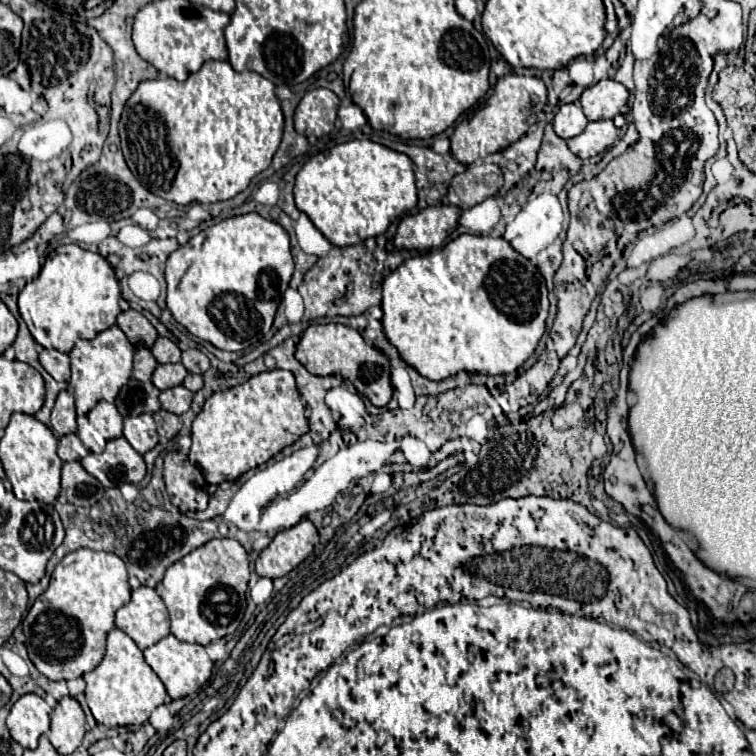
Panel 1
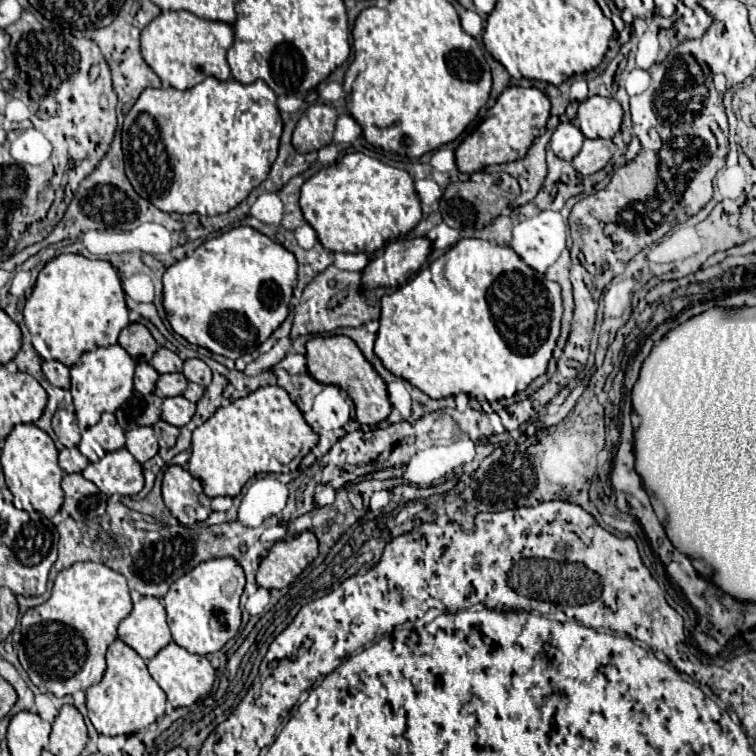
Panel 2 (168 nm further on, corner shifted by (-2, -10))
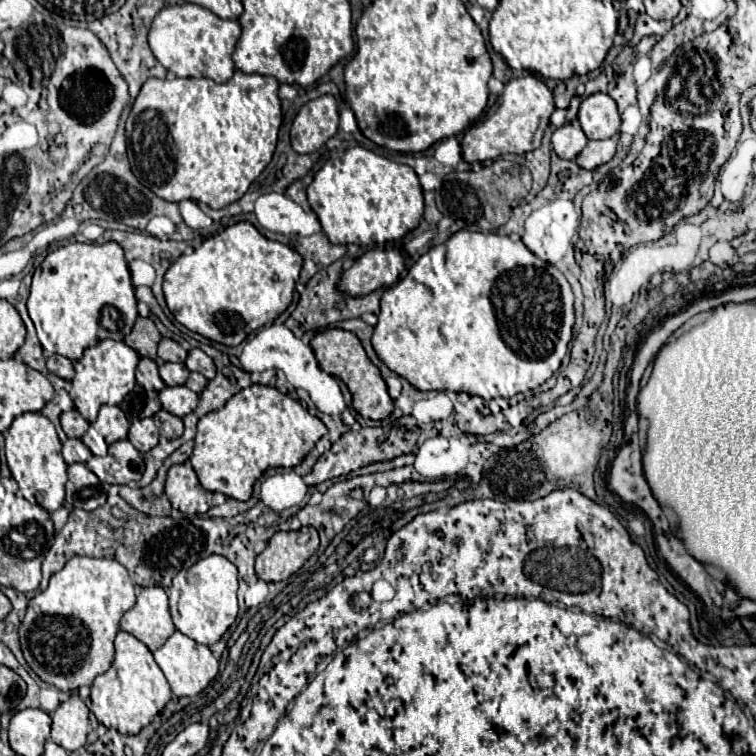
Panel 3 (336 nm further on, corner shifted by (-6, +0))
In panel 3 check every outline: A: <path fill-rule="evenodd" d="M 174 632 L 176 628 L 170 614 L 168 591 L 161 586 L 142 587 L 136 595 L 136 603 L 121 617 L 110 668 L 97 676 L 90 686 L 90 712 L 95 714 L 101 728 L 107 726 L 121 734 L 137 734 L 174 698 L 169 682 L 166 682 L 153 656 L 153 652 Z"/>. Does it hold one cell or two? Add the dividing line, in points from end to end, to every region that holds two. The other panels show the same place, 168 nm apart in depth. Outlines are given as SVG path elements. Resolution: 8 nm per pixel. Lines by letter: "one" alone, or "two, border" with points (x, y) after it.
A: two, border (120, 631), (128, 631), (134, 635), (152, 653)

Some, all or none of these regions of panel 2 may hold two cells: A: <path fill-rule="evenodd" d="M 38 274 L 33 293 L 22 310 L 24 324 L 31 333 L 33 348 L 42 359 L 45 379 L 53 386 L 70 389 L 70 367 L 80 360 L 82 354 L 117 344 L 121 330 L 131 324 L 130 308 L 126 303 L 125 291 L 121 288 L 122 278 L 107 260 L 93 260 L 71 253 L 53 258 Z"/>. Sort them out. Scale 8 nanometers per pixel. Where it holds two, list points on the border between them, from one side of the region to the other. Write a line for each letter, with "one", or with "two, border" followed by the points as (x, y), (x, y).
A: two, border (42, 361), (56, 359), (69, 367)

